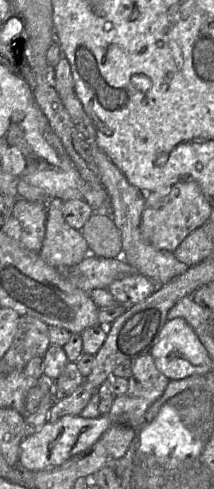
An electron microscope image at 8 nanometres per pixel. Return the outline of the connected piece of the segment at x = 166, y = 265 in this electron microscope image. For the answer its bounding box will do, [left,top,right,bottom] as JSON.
[90,137,188,285]

